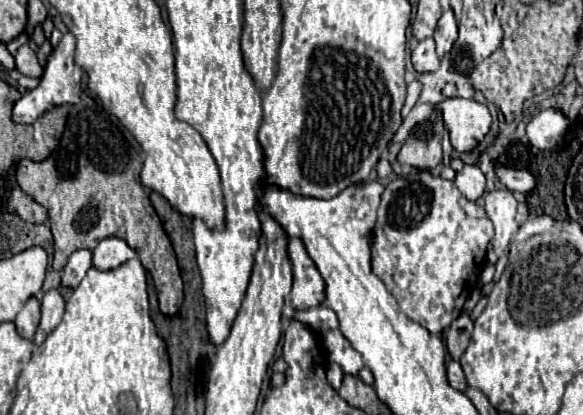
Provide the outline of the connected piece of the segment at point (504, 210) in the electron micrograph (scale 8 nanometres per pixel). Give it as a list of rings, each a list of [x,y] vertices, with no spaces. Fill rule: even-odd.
[[[491,191],[485,195],[485,213],[489,221],[495,225],[495,237],[487,247],[487,263],[495,265],[497,259],[507,249],[511,237],[517,233],[517,199],[511,191]]]

